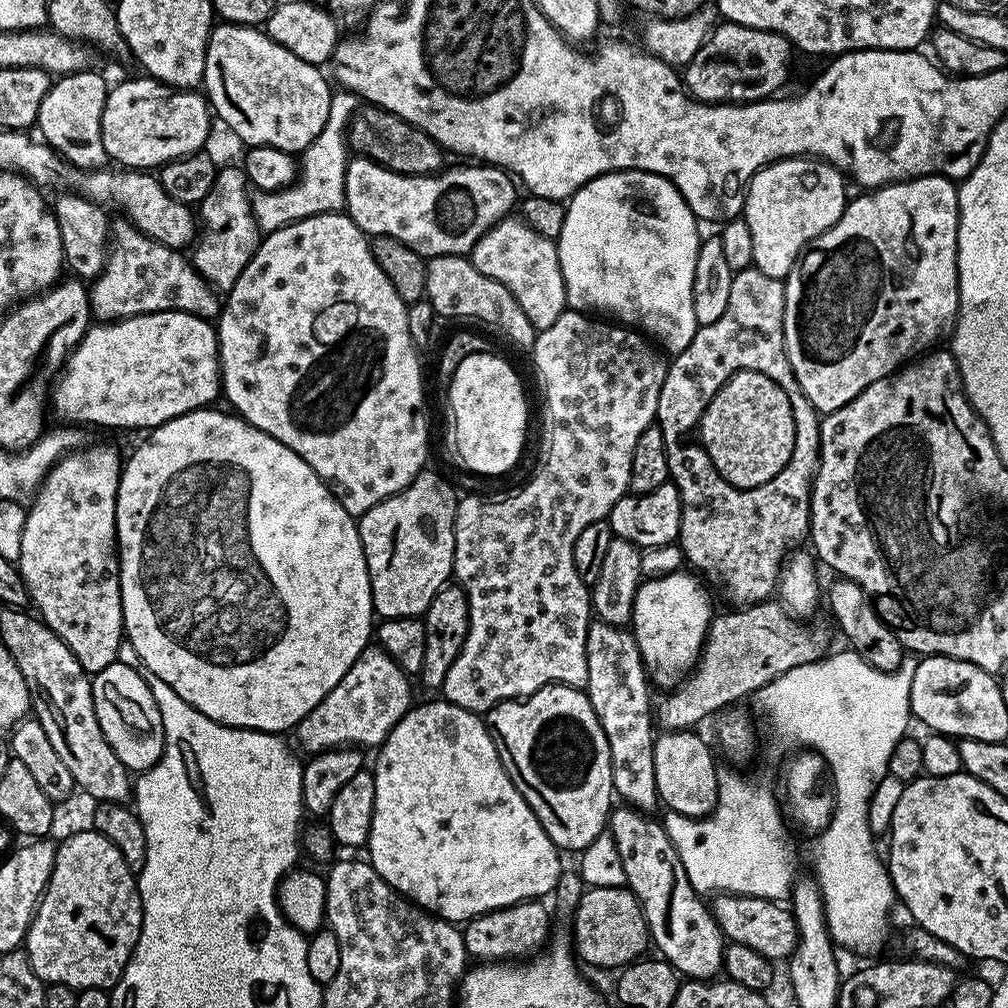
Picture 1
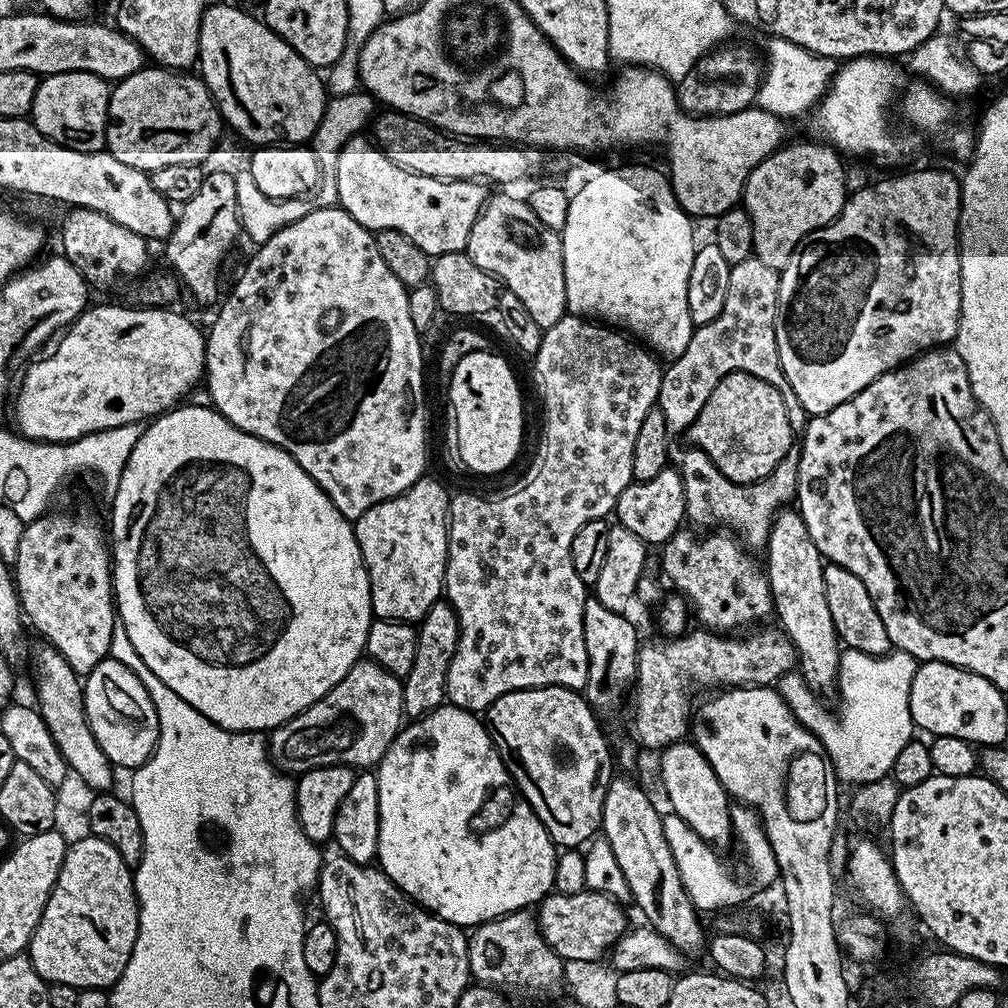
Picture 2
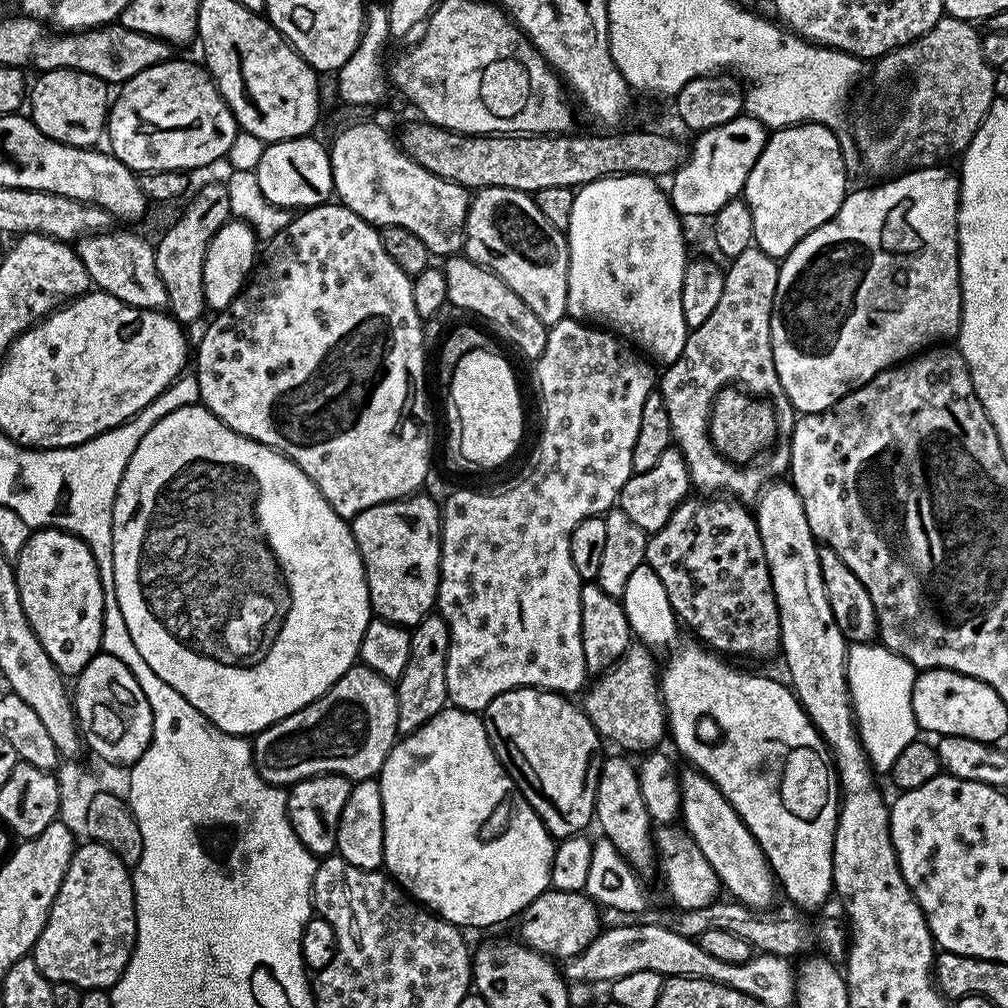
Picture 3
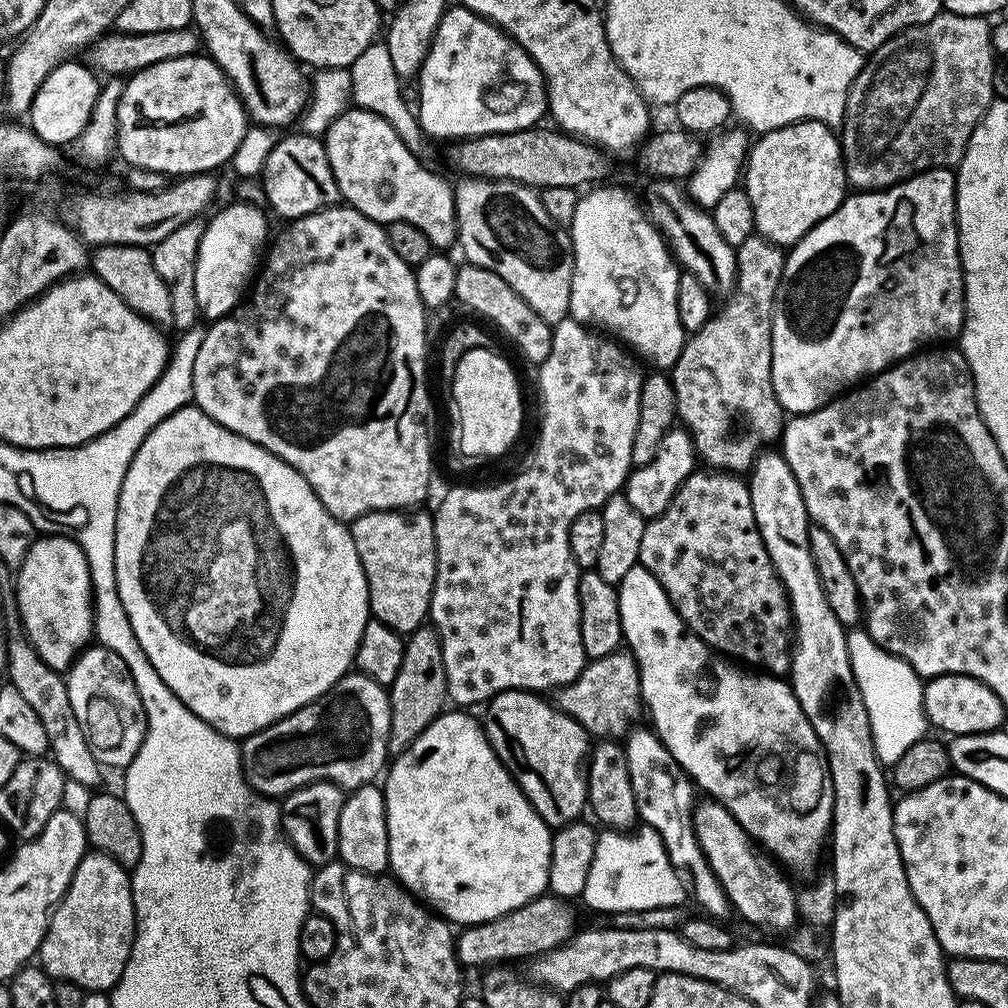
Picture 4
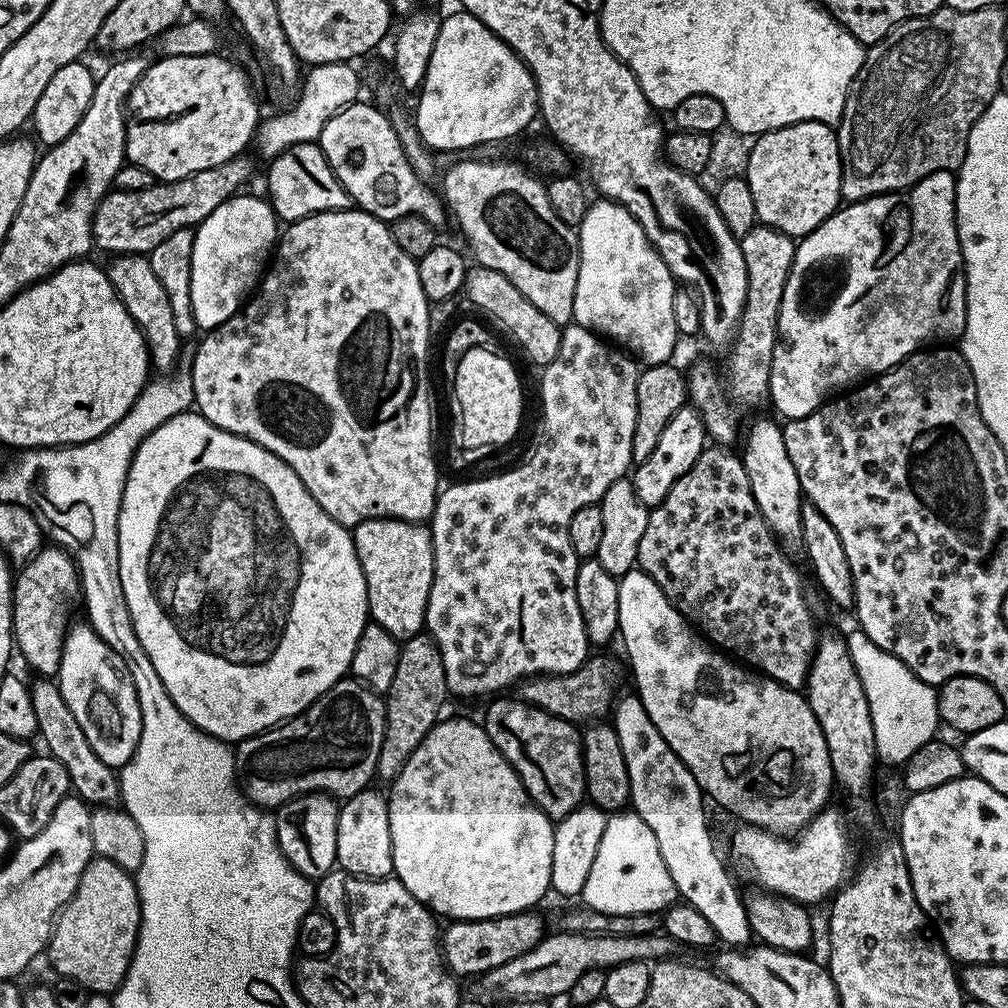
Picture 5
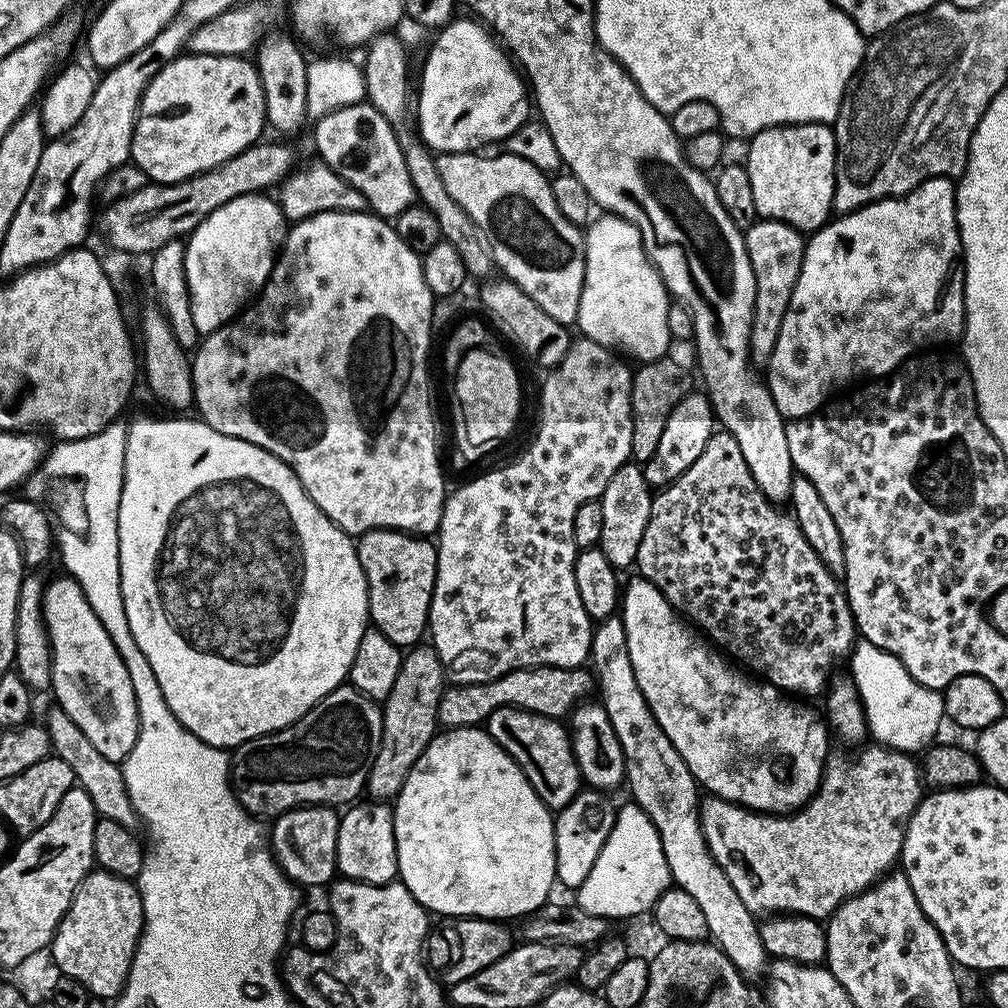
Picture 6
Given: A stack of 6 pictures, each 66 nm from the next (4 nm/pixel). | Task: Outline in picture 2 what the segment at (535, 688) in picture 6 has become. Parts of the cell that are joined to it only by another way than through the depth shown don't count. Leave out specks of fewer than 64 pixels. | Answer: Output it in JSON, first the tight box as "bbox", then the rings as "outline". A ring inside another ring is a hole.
{"bbox":[632,627,794,750],"outline":[[[779,627],[763,628],[747,634],[689,631],[673,639],[676,640],[673,644],[641,643],[636,658],[634,681],[636,721],[632,728],[636,731],[635,743],[641,749],[663,750],[676,741],[685,739],[690,728],[688,680],[713,684],[713,689],[716,690],[727,690],[745,686],[772,686],[781,676],[789,675],[794,668],[792,643]]]}

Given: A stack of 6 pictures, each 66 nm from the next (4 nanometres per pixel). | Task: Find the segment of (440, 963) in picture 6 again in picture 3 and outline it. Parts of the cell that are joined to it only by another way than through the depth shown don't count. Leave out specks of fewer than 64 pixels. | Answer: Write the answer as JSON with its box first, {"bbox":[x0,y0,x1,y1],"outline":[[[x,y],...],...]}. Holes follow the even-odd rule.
{"bbox":[519,888,602,958],"outline":[[[557,888],[543,892],[530,906],[525,908],[519,917],[519,939],[527,948],[533,948],[535,952],[541,952],[543,956],[557,958],[571,958],[577,956],[597,934],[602,931],[598,905],[591,896],[584,892],[563,892]]]}

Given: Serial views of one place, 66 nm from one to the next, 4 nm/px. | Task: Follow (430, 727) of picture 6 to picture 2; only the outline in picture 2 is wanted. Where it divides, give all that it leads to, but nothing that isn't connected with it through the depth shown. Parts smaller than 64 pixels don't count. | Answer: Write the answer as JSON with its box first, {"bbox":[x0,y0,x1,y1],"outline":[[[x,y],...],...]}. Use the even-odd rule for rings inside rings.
{"bbox":[402,602,460,718],"outline":[[[447,602],[432,604],[423,620],[419,621],[416,637],[418,651],[414,654],[414,666],[410,666],[410,674],[402,677],[404,715],[408,718],[425,716],[445,703],[450,662],[460,641],[460,623],[452,605]]]}

